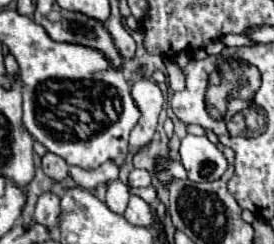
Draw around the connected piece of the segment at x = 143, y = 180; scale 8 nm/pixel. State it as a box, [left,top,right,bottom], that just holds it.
[128,168,150,188]

